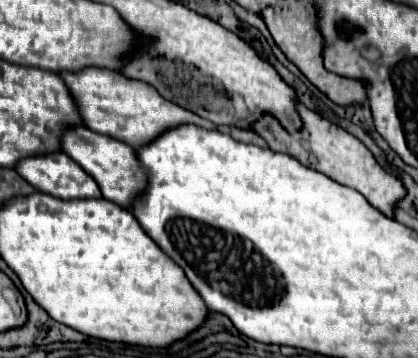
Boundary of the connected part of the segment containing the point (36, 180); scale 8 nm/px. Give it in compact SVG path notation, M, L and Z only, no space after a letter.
M49 152L49 154L37 154L37 156L29 156L23 158L15 164L15 170L19 176L25 176L25 180L29 180L29 184L33 184L35 190L39 192L49 192L51 196L61 196L63 200L73 200L73 198L99 198L101 190L97 186L97 182L73 160L69 160L69 156L65 156L65 152Z

